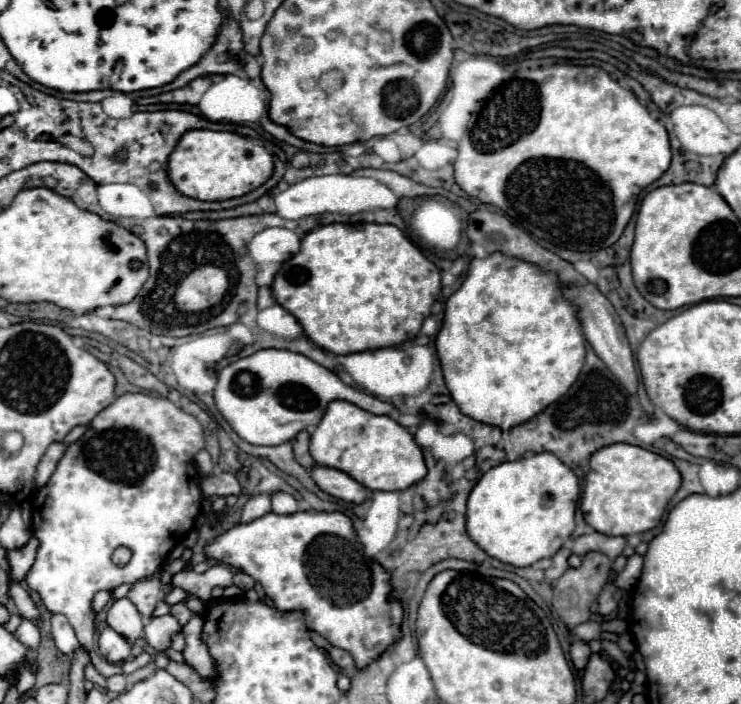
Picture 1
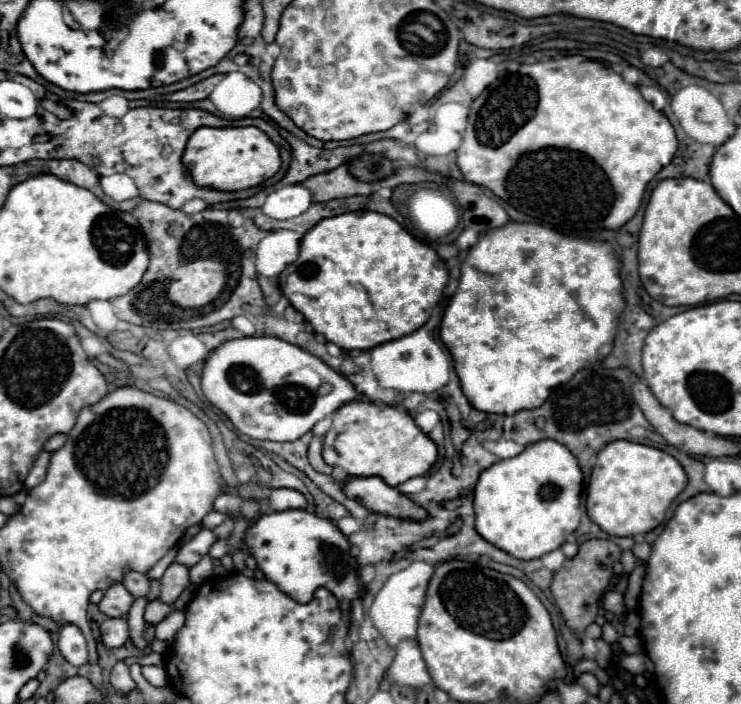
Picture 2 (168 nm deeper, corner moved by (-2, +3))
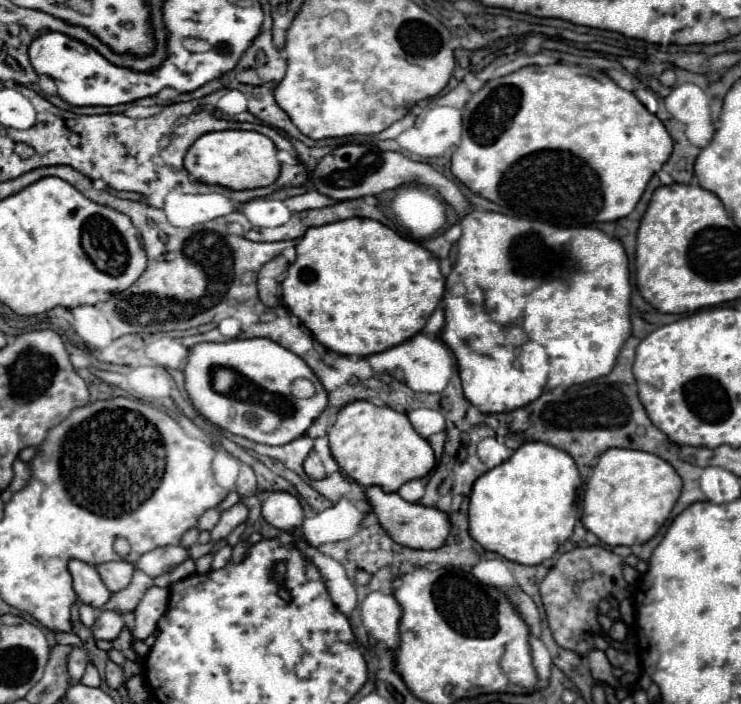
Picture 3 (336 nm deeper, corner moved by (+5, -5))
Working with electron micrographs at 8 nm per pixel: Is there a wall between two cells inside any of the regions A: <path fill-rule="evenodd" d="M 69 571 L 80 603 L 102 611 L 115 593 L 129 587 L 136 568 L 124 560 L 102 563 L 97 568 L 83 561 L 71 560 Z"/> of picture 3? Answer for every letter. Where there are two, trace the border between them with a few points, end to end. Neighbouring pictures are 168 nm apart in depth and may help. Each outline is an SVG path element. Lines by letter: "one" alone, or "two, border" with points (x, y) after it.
A: two, border (96, 568), (101, 580), (114, 593)

